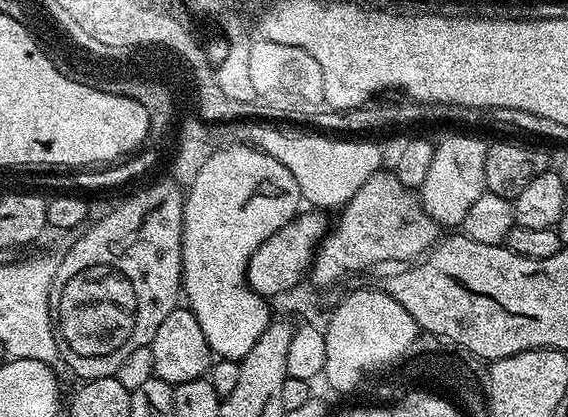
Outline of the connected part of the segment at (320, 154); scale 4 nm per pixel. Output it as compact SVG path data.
M250 121L250 126L241 130L240 141L257 147L267 156L275 156L291 176L295 176L295 184L299 184L299 192L310 207L329 209L340 208L367 184L371 175L382 169L381 150L373 142L336 142L336 137L324 138L321 134L288 134L280 130L277 124L262 124L260 121Z

